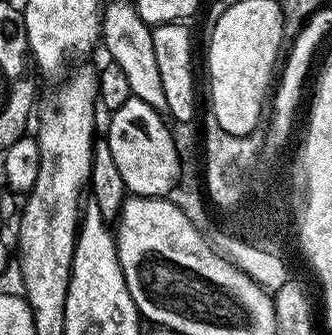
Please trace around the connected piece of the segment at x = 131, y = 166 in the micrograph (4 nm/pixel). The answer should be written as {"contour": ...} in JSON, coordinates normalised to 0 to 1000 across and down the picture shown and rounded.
{"contour":[[[404,284],[367,304],[367,316],[334,337],[331,355],[337,361],[325,370],[319,415],[389,576],[404,585],[503,588],[506,573],[548,537],[542,454],[530,445],[530,418],[518,409],[515,388],[506,385],[509,361]]]}

